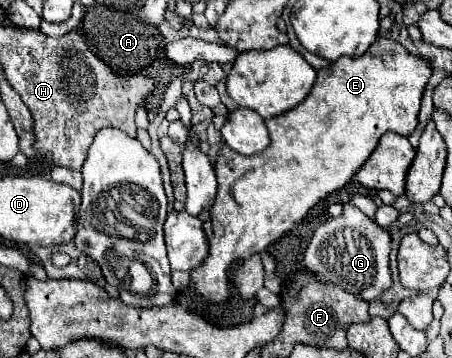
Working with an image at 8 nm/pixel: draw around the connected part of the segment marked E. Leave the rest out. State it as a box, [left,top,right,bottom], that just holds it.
[191,37,433,303]

